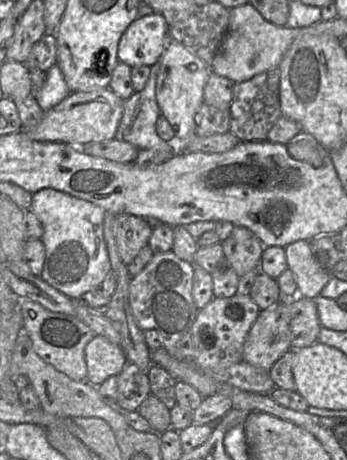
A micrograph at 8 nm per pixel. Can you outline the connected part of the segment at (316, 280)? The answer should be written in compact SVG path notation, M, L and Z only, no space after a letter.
M298 240L285 247L285 254L288 269L290 269L297 283L298 296L313 299L317 297L321 290L328 283L331 275L322 266L317 256L313 252L309 241Z

